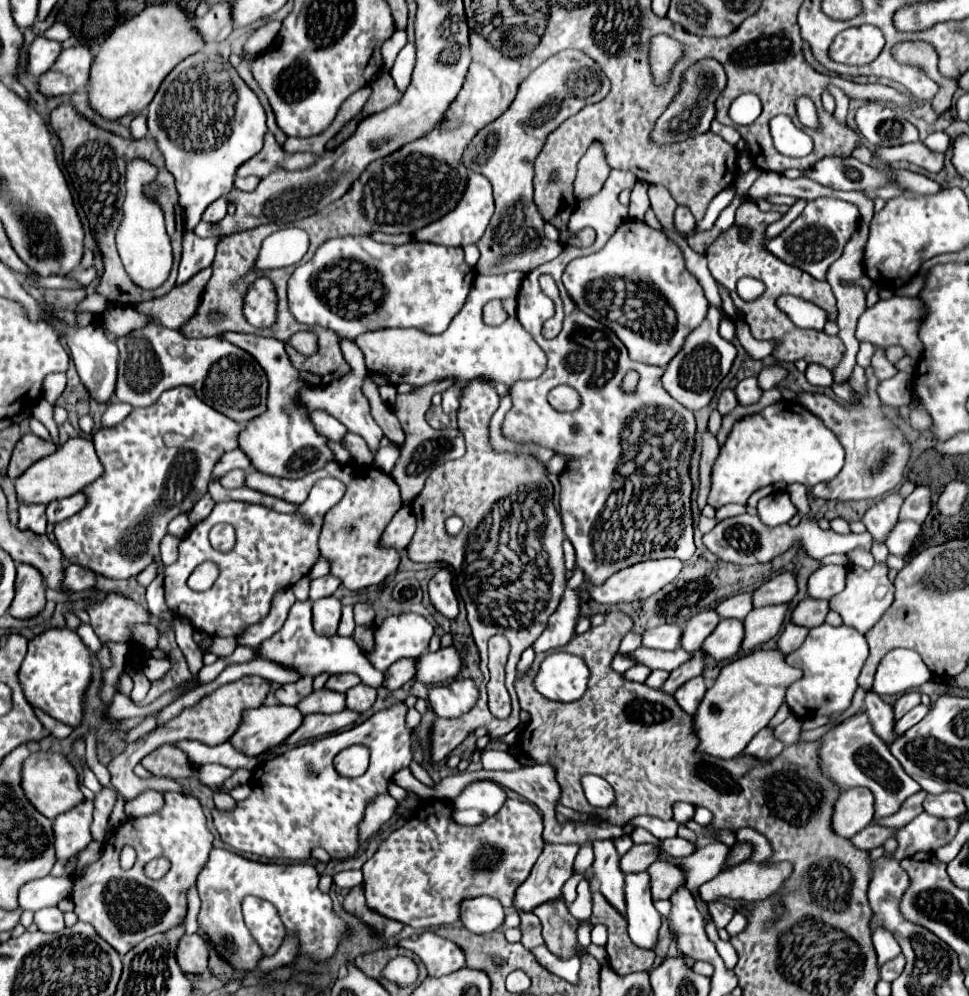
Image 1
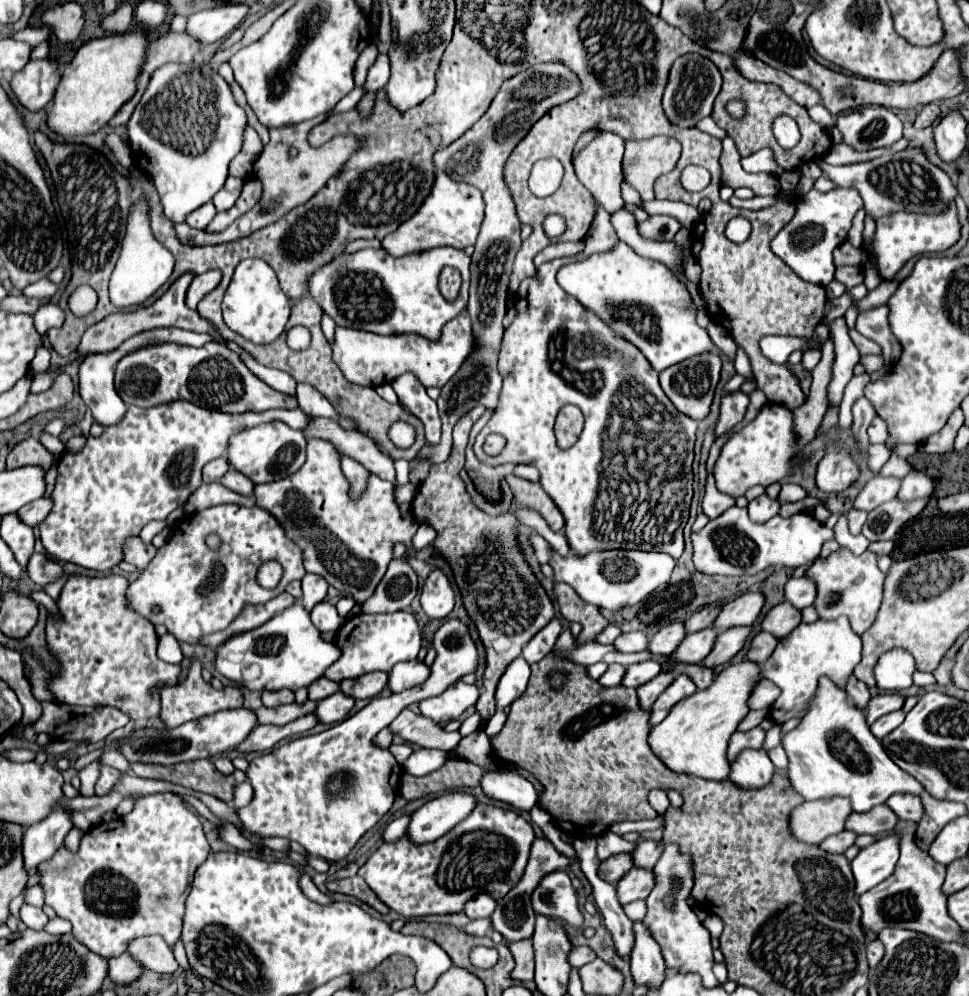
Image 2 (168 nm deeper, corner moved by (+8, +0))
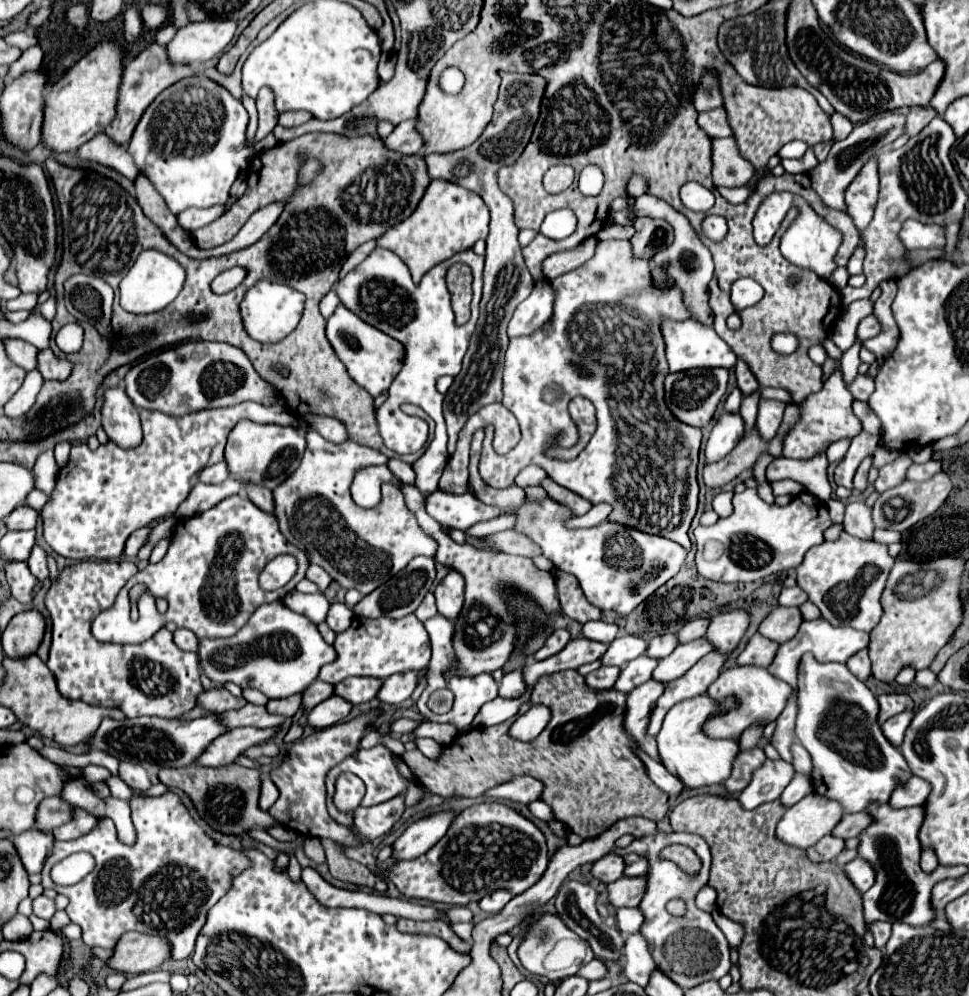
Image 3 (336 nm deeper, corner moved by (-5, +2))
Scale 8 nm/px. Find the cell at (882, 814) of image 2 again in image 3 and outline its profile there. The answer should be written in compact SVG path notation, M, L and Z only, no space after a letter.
M851 813L841 819L841 825L837 825L833 835L841 839L859 837L869 825L873 825L873 817L869 813Z

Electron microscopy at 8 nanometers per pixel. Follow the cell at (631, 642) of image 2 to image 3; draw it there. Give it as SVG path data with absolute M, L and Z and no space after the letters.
M623 633L621 637L617 637L617 641L613 641L605 653L605 657L601 659L603 665L617 665L623 667L629 661L641 657L647 651L647 641L637 637L637 635L629 635Z

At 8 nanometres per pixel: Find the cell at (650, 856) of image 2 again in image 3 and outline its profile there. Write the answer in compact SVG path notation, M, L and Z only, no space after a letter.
M629 853L625 855L625 875L627 877L641 877L647 875L649 871L649 861L645 857L639 857L637 853Z

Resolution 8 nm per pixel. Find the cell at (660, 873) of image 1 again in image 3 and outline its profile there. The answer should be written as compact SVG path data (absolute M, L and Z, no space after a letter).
M621 877L609 885L609 901L619 907L635 907L647 889L647 877Z

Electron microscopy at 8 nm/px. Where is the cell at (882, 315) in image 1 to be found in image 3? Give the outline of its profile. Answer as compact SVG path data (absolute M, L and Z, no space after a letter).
M869 315L867 319L863 319L863 321L859 323L857 337L859 337L861 341L871 339L871 337L875 337L875 335L879 335L879 333L881 333L881 323L879 323L879 319L877 319L875 315Z

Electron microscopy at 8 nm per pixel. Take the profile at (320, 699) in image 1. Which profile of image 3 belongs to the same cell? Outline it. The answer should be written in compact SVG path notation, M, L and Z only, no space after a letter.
M247 703L245 707L241 707L241 709L233 711L233 713L219 715L219 719L225 721L227 725L231 725L231 729L233 729L233 727L243 727L243 725L251 725L251 727L277 727L277 725L285 723L287 717L271 715L265 705Z

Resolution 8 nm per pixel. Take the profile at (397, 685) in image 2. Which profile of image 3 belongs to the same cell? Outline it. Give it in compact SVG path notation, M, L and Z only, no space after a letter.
M403 671L387 677L377 693L377 699L387 705L399 705L401 701L409 699L417 687L417 671Z

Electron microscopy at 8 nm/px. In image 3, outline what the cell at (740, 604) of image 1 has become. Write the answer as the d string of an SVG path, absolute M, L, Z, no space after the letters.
M693 619L693 621L685 623L683 629L677 633L679 643L687 643L687 641L703 637L707 633L707 627L709 627L709 619Z

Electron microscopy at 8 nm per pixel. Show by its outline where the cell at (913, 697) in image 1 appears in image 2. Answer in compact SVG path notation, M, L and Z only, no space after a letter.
M886 693L886 695L872 697L866 707L866 719L872 725L878 717L892 713L892 711L898 711L898 709L902 709L902 705L904 705L904 697L898 693Z

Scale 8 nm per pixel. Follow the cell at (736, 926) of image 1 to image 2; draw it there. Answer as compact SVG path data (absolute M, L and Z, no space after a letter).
M708 915L708 917L704 919L704 927L710 931L712 937L720 937L724 925L722 925L722 921L720 921L716 915Z

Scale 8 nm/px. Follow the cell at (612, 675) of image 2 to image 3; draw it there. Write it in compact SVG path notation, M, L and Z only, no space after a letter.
M601 667L601 669L593 671L593 673L589 673L589 675L585 677L585 681L587 681L589 687L599 689L599 691L601 691L601 689L611 689L611 687L615 685L619 673L621 673L619 667Z

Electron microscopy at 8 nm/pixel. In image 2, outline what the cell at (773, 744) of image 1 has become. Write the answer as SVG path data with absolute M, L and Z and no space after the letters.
M746 749L736 757L730 781L738 783L740 789L760 789L772 781L774 773L776 767L764 749Z

